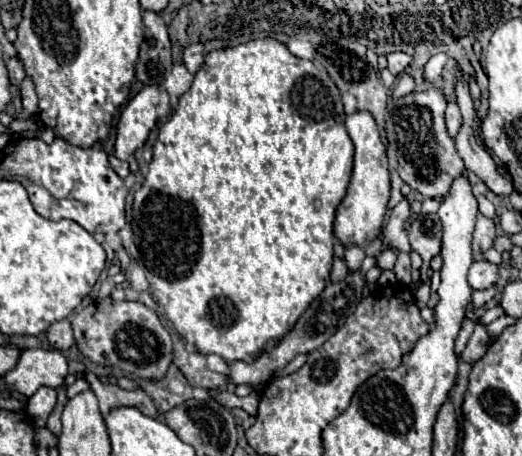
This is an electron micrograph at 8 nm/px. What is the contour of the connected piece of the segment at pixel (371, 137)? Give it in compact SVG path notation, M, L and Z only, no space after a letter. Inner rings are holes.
M356 111L352 115L346 115L346 131L356 147L356 155L354 155L354 171L352 171L346 197L342 199L336 211L334 233L344 245L356 243L360 247L366 247L372 239L378 237L384 225L384 215L390 199L388 157L386 157L386 147L382 143L378 125L370 111Z

